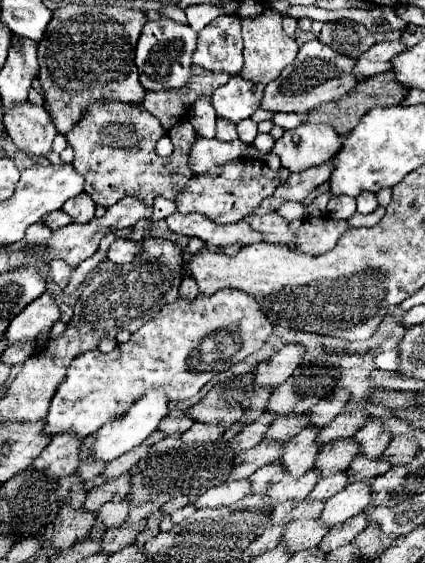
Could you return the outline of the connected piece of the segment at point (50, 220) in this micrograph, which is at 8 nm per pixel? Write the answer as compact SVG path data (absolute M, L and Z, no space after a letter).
M62 209L51 212L45 217L45 224L50 226L52 230L62 228L62 226L66 226L73 222L72 218L70 218L70 216L68 216L68 214L66 214Z

